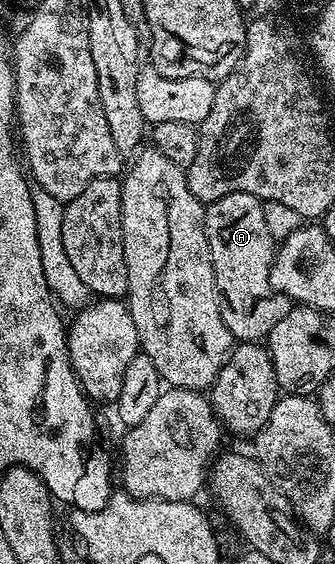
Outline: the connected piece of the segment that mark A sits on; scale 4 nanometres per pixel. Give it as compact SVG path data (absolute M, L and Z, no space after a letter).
M231 193L222 199L211 202L204 210L204 230L210 243L212 266L216 276L216 288L222 298L220 314L226 327L232 332L237 342L263 342L270 330L294 307L292 298L279 293L270 283L272 260L276 257L277 242L273 241L270 231L266 228L266 215L260 198L249 193Z

